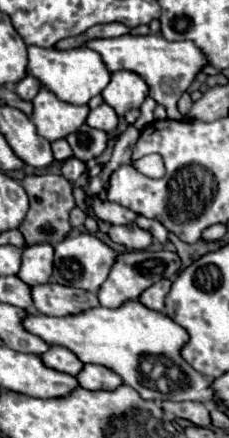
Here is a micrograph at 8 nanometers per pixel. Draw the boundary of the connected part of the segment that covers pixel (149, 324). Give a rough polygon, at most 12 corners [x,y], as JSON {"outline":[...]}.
{"outline":[[139,301],[23,329],[143,399],[213,403],[181,325]]}

